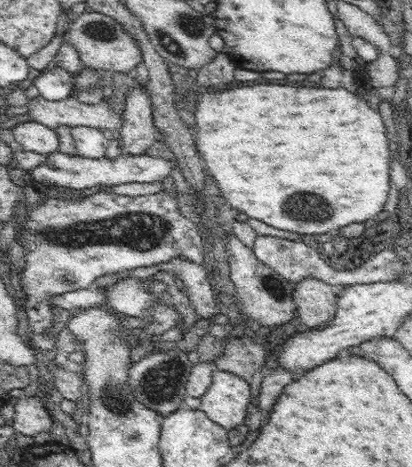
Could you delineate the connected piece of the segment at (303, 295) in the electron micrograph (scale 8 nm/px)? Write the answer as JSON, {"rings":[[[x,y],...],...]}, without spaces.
{"rings":[[[306,277],[296,283],[292,297],[296,306],[296,317],[302,319],[306,327],[321,327],[334,319],[337,295],[332,285],[316,279]]]}

